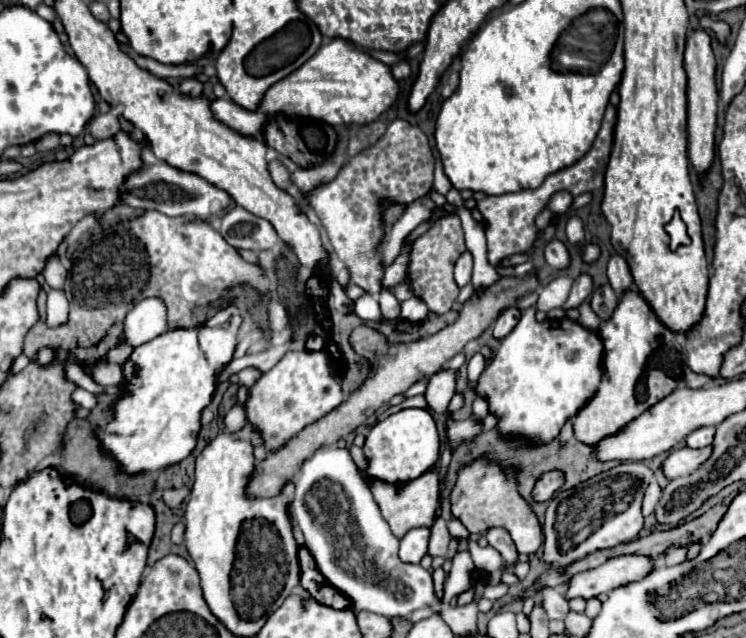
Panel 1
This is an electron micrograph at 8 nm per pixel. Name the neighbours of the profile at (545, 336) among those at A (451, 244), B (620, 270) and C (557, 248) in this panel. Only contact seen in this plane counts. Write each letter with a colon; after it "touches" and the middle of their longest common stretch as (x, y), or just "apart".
A: apart
B: apart
C: apart

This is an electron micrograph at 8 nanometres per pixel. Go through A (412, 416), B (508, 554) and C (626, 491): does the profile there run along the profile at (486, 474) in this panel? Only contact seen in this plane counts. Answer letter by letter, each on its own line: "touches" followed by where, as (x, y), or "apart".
A: apart
B: touches (510, 536)
C: touches (542, 535)

